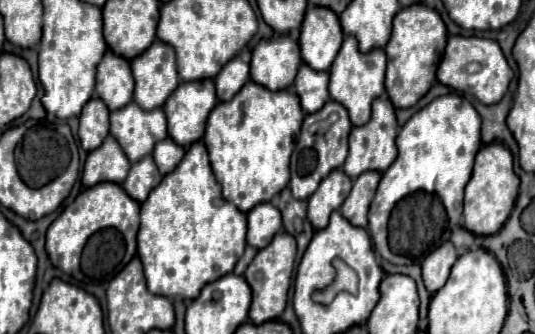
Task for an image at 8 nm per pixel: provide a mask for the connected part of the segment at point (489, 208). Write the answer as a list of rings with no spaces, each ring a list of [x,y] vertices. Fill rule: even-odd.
[[[501,143],[485,145],[477,157],[469,183],[465,185],[465,211],[463,211],[463,227],[473,235],[495,235],[505,225],[519,189],[519,177],[513,171],[511,151]]]

